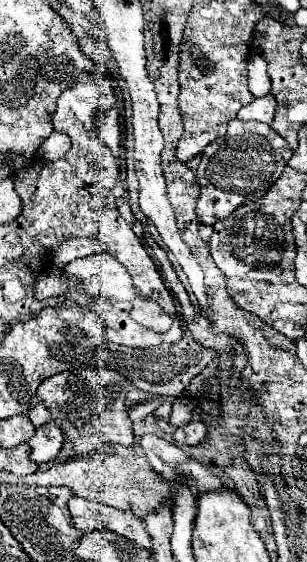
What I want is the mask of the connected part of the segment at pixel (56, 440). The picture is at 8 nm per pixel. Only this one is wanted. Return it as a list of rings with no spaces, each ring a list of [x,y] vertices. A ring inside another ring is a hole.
[[[54,421],[38,427],[36,433],[28,439],[28,445],[32,449],[30,451],[32,461],[48,463],[48,461],[56,459],[56,455],[62,449],[62,443],[64,443],[64,435],[62,435],[60,427]]]

